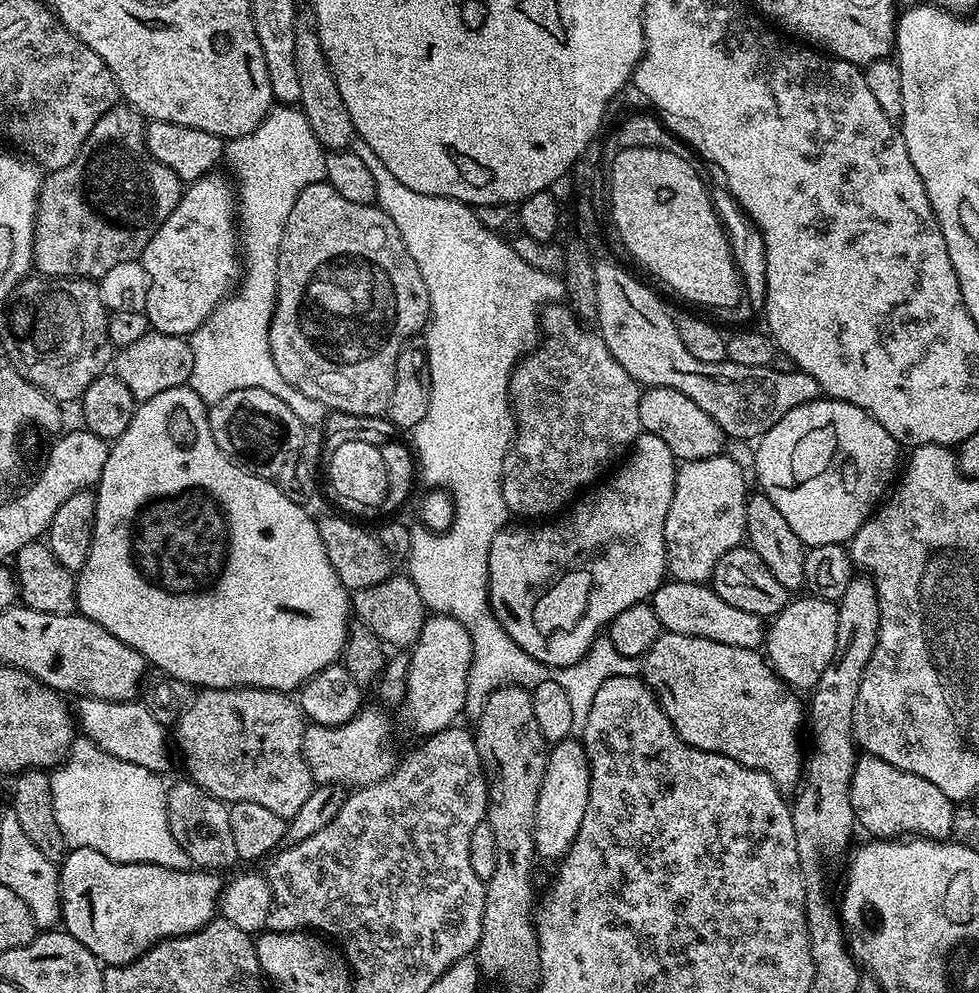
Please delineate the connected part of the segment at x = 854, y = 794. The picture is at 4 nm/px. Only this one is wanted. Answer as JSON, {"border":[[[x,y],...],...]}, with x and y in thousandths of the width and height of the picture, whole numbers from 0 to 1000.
{"border":[[[878,759],[874,762],[872,777],[868,783],[868,812],[874,821],[874,829],[884,834],[891,844],[951,844],[964,846],[971,843],[971,828],[977,814],[954,788],[946,788],[946,783],[938,783],[938,779],[930,779],[925,775],[917,775],[917,771],[909,771],[909,767],[901,767],[901,763]]]}

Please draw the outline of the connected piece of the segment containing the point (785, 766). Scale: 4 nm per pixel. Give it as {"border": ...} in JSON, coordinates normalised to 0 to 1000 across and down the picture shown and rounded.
{"border":[[[675,635],[674,641],[656,662],[656,684],[666,694],[691,738],[702,749],[745,761],[763,773],[779,775],[791,783],[802,800],[816,791],[819,784],[816,737],[817,729],[819,733],[823,725],[823,713],[820,708],[817,710],[813,702],[816,700],[802,689],[798,681],[794,681],[779,656],[742,651],[737,647],[725,647],[725,642]]]}

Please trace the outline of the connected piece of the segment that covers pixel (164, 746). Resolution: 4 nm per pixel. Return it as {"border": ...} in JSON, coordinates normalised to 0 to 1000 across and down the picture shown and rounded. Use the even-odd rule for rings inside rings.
{"border":[[[83,701],[77,708],[76,721],[81,736],[101,753],[108,755],[108,759],[116,759],[116,763],[125,763],[125,767],[137,767],[137,771],[149,771],[149,775],[160,779],[168,779],[175,771],[173,734],[162,729],[145,707]]]}

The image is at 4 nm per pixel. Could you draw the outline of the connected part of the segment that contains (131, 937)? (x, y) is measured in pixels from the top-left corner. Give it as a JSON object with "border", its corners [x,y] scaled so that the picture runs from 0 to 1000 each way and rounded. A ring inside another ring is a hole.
{"border":[[[74,854],[69,861],[65,863],[60,871],[61,875],[61,920],[63,923],[64,938],[70,939],[76,945],[80,945],[80,949],[84,949],[84,953],[88,953],[88,957],[92,957],[107,972],[132,971],[137,969],[149,957],[153,957],[157,952],[163,950],[164,947],[173,947],[175,943],[189,943],[195,939],[202,939],[209,935],[210,932],[222,921],[223,911],[225,908],[225,900],[229,896],[230,887],[225,886],[226,879],[221,876],[178,876],[170,872],[161,872],[160,870],[126,870],[125,868],[116,868],[112,864],[108,864],[104,860],[100,860],[100,856],[92,856],[91,854]]]}

